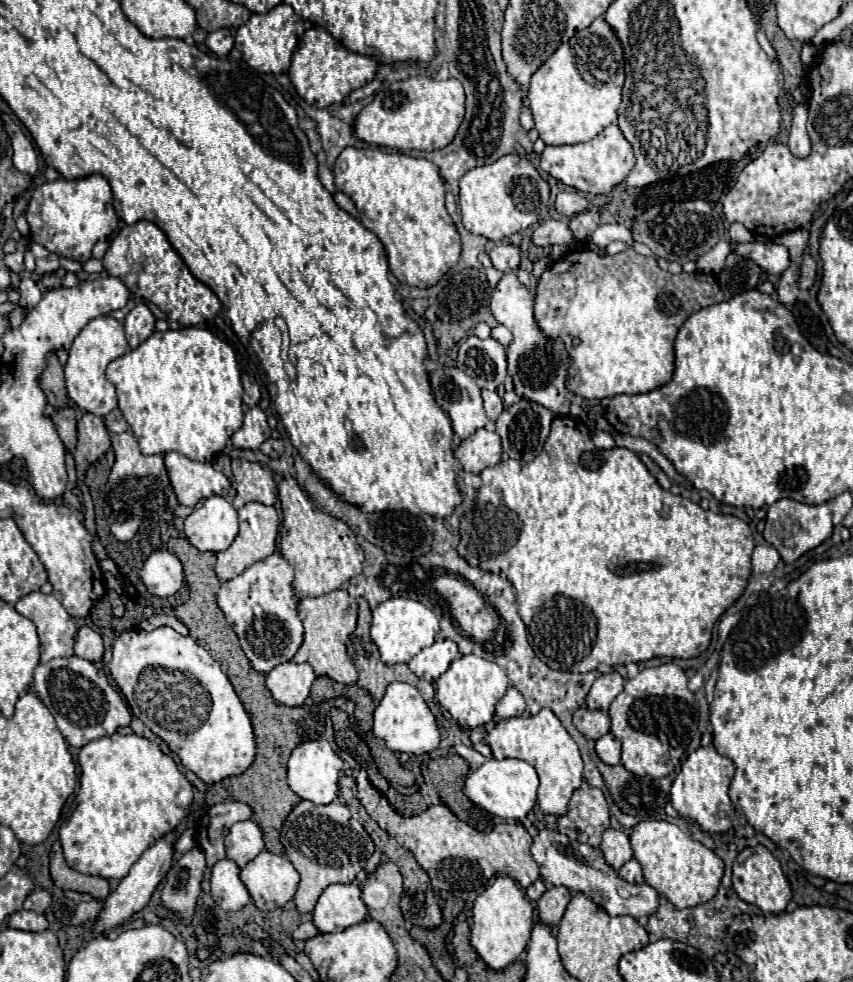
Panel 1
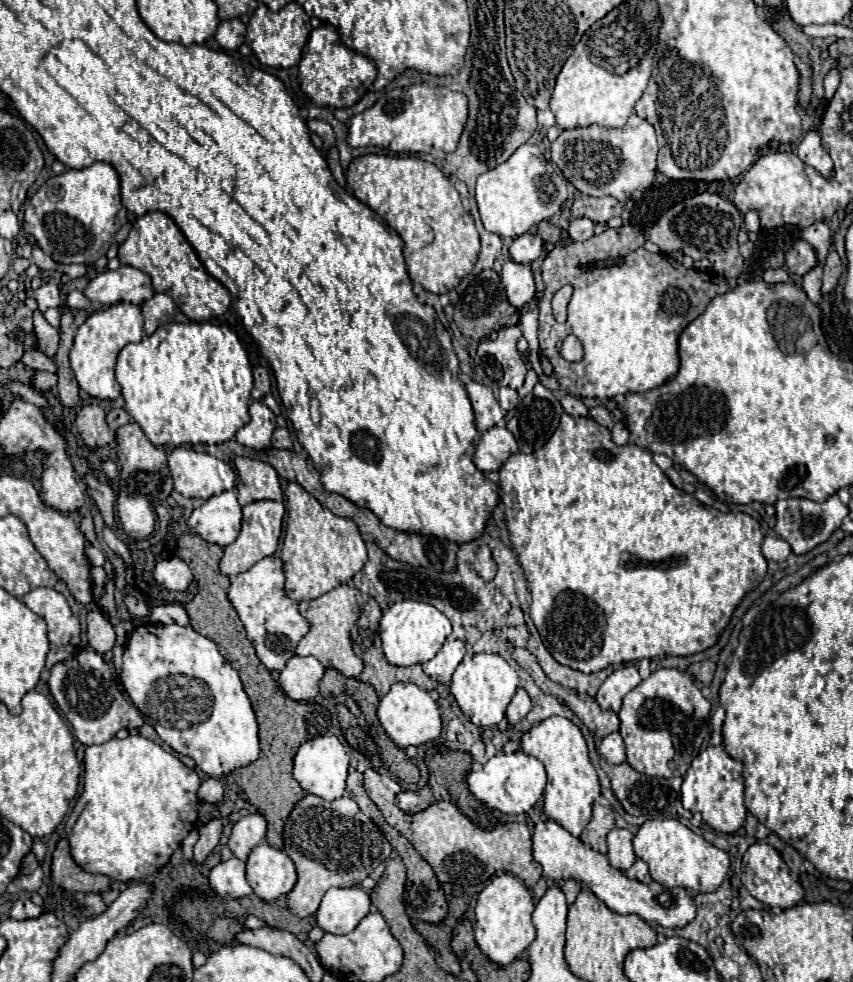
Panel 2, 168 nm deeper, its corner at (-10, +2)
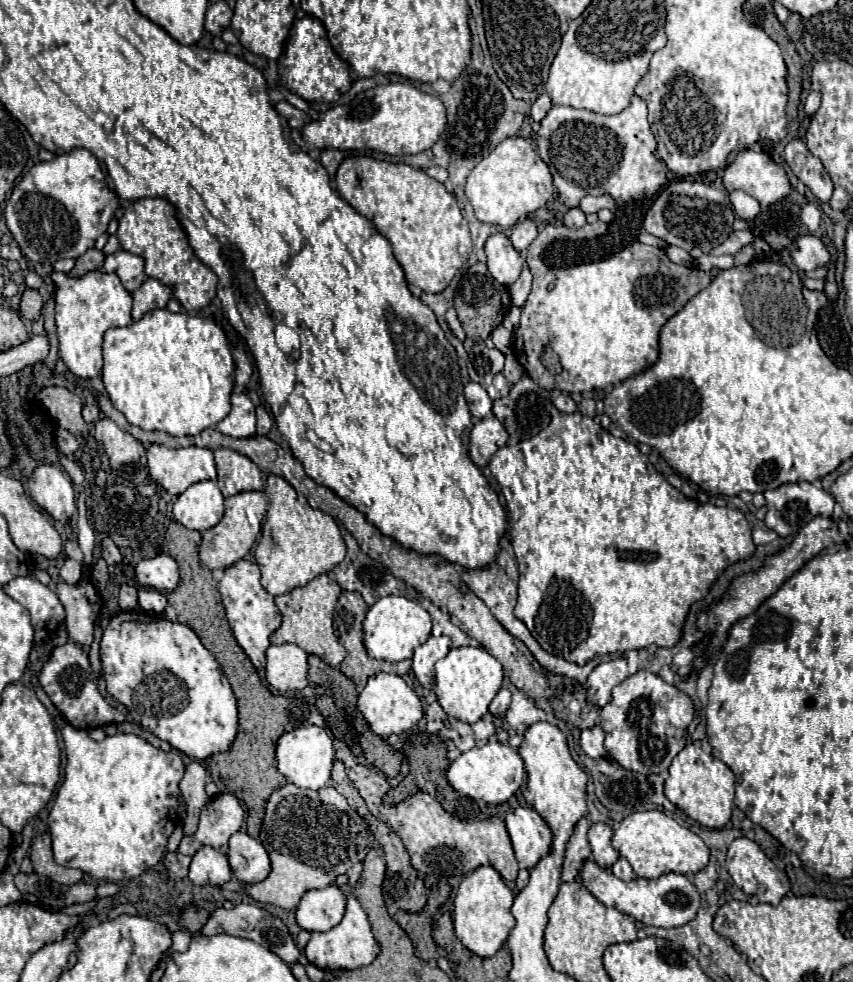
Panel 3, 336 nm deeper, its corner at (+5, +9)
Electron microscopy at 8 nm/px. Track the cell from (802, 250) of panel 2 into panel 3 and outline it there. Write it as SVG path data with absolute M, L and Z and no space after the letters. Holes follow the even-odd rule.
M804 234L792 242L790 258L798 270L810 272L818 266L826 266L830 254L820 238L816 238L812 234Z

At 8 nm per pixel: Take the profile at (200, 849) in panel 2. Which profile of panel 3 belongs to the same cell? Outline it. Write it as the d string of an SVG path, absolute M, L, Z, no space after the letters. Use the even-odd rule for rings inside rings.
M190 762L186 766L186 774L180 780L180 792L186 800L186 820L184 820L184 834L192 836L198 828L200 812L208 806L208 794L204 792L208 772L200 762Z

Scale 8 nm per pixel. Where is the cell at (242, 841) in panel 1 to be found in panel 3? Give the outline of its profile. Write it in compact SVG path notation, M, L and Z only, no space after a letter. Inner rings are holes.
M234 794L214 796L200 816L196 834L184 836L180 842L182 854L194 854L202 846L212 846L218 852L228 852L228 840L240 830L244 822L244 808Z

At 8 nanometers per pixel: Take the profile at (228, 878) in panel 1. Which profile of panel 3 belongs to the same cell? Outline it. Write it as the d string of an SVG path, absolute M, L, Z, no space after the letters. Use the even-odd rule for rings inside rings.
M202 846L192 858L188 878L198 886L222 886L230 882L232 870L228 858L222 852Z

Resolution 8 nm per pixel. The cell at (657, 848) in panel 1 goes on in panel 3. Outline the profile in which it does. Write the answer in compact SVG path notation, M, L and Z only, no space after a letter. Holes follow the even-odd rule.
M658 810L634 812L626 816L620 828L614 832L612 846L624 856L640 878L658 878L662 874L696 874L700 868L706 868L710 858L710 848L700 836L682 828L674 818Z

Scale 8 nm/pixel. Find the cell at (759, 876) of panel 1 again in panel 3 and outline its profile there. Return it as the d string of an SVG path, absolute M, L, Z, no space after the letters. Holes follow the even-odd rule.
M736 838L730 846L728 846L728 854L726 854L726 868L728 874L732 876L734 884L744 890L748 896L756 896L760 902L768 902L768 904L778 904L786 892L790 890L790 882L786 872L778 870L772 860L760 850L760 846L754 840L748 838Z

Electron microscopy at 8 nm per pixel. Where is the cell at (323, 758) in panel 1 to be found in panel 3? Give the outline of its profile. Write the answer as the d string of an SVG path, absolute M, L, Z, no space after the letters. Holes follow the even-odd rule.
M309 723L303 724L302 728L296 728L296 730L280 736L278 748L276 748L276 760L278 760L280 774L288 782L292 782L300 788L320 790L328 784L333 768L334 748L332 748L332 740L324 728Z

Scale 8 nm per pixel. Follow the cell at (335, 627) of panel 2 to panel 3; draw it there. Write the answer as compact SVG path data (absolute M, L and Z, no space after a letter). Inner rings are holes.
M328 574L316 576L312 582L308 582L302 588L296 588L288 594L276 596L276 606L282 612L282 626L272 634L272 644L296 644L306 654L314 654L320 660L324 660L330 666L340 666L346 650L334 636L334 606L342 594L342 588L336 580L332 580Z

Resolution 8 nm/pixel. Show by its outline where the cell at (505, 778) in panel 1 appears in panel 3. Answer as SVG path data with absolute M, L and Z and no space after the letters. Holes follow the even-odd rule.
M490 740L484 746L474 746L472 750L464 752L450 764L446 772L446 778L454 790L474 800L482 798L488 804L504 804L508 798L512 798L522 786L524 776L526 768L522 756L514 748L510 748L508 744L500 744L498 740Z

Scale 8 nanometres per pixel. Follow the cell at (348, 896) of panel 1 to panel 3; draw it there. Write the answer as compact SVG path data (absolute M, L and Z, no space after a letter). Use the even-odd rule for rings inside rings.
M336 886L308 890L296 910L296 922L308 932L326 932L340 924L346 910L346 894Z

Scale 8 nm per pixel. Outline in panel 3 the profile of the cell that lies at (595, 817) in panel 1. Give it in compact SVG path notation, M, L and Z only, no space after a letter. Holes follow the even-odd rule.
M584 816L576 828L574 828L574 834L570 836L570 842L566 844L566 854L564 854L564 864L562 864L562 876L560 880L562 882L572 882L578 874L578 868L584 860L592 858L592 850L590 850L590 844L588 844L588 828L590 828L590 818Z

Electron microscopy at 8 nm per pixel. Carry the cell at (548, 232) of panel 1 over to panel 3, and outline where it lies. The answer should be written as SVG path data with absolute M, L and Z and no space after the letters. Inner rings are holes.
M570 208L566 214L564 214L564 226L566 228L580 228L586 224L586 216L580 208Z

